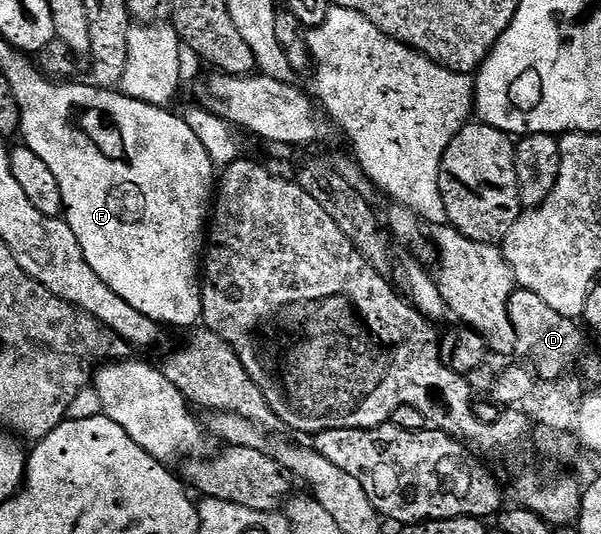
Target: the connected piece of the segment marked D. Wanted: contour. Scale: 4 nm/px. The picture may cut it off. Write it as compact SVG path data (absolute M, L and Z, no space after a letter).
M519 288L511 295L509 315L510 331L517 334L518 355L521 354L528 360L526 363L540 381L557 380L568 375L572 371L571 363L575 359L576 363L584 355L584 329L579 329L572 317L557 314L557 310L553 310L553 306L547 305L540 296L533 294L533 290Z

